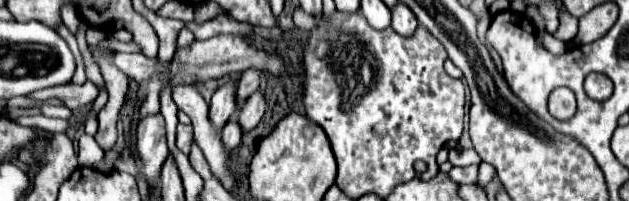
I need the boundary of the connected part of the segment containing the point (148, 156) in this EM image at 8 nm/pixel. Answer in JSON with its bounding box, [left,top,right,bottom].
[137,112,169,182]

